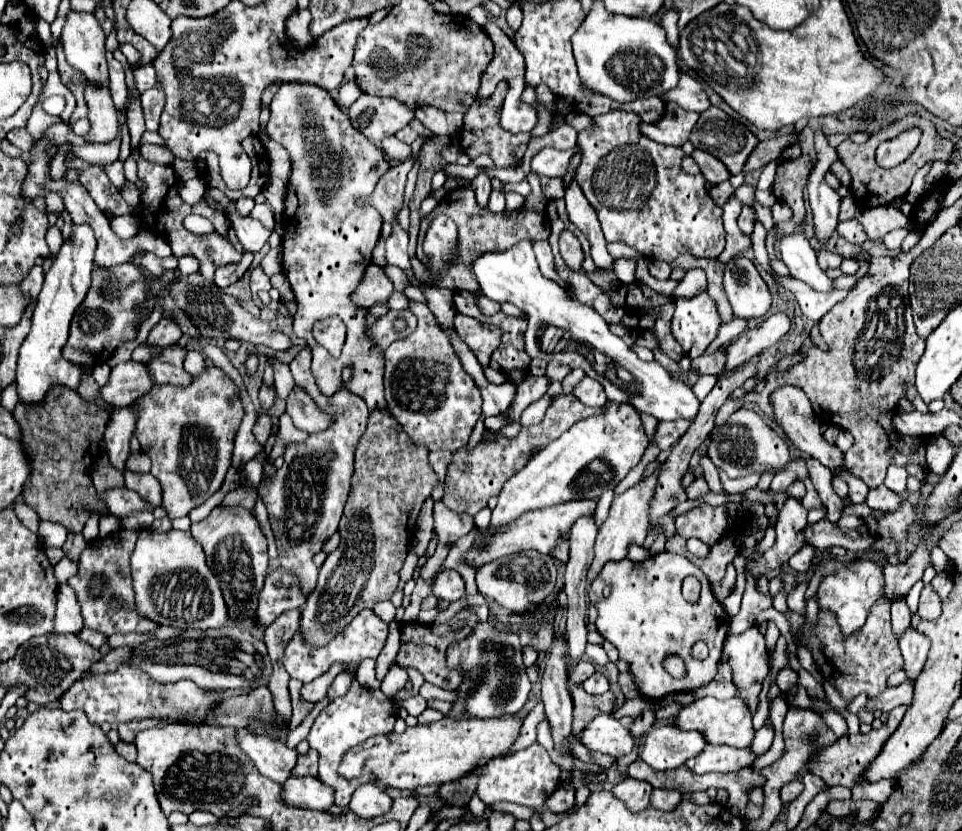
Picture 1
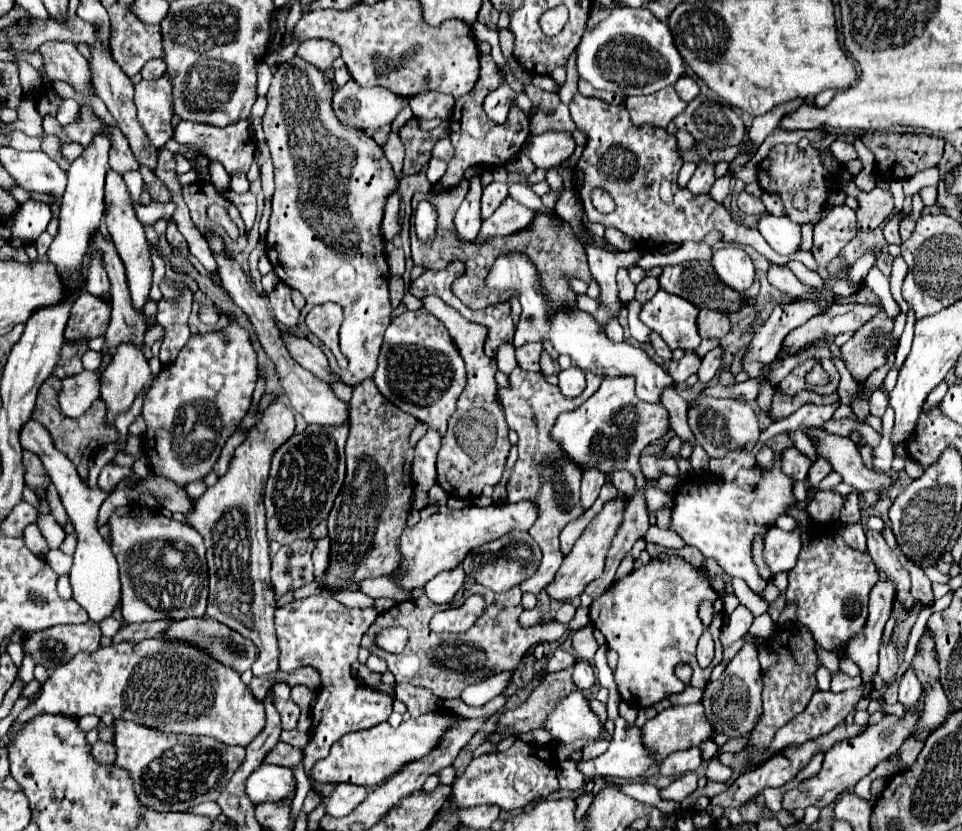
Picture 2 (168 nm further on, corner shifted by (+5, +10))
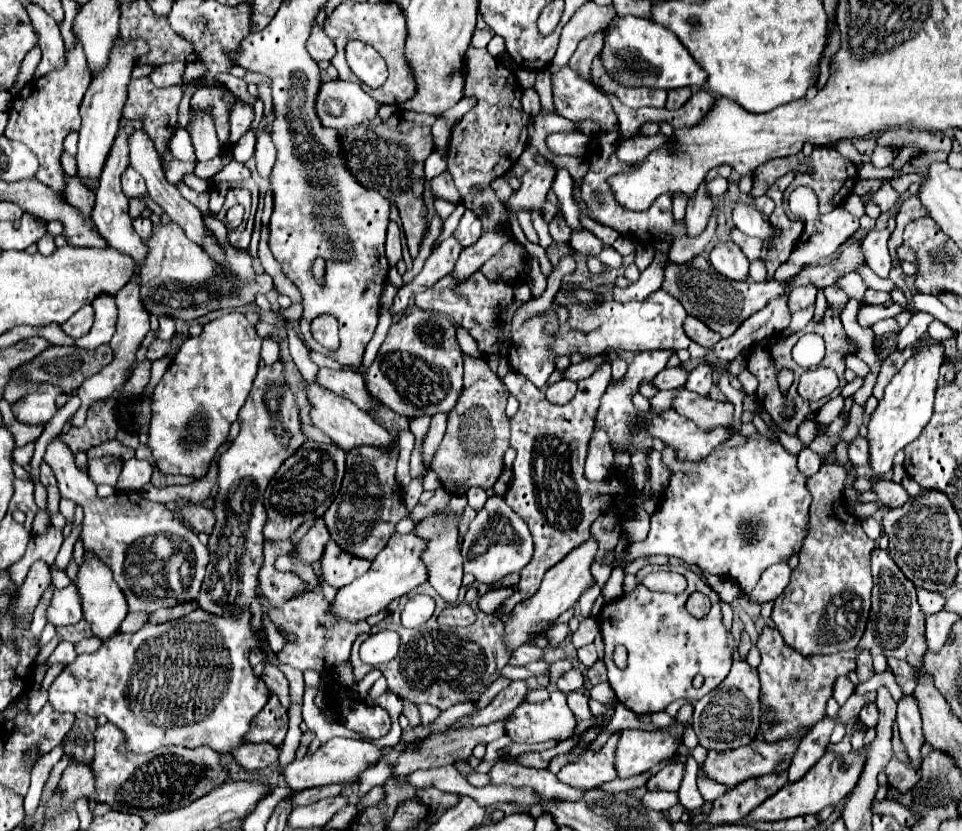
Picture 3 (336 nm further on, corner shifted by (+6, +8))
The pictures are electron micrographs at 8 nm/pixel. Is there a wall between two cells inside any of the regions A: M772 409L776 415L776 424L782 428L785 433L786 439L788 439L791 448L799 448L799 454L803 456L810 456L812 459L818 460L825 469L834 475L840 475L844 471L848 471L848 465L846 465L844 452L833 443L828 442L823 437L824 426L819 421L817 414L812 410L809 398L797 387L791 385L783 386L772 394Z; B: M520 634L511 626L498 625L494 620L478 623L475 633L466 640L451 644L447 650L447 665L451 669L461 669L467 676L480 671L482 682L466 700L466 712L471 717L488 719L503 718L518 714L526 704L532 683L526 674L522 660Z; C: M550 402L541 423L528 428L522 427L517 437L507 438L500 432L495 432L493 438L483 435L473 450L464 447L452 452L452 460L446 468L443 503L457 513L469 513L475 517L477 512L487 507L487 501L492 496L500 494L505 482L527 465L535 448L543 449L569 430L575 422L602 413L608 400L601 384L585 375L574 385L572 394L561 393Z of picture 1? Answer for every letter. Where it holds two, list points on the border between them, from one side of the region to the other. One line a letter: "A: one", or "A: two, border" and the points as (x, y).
A: one
B: one
C: two, border (573, 393), (579, 400), (589, 406), (603, 407)

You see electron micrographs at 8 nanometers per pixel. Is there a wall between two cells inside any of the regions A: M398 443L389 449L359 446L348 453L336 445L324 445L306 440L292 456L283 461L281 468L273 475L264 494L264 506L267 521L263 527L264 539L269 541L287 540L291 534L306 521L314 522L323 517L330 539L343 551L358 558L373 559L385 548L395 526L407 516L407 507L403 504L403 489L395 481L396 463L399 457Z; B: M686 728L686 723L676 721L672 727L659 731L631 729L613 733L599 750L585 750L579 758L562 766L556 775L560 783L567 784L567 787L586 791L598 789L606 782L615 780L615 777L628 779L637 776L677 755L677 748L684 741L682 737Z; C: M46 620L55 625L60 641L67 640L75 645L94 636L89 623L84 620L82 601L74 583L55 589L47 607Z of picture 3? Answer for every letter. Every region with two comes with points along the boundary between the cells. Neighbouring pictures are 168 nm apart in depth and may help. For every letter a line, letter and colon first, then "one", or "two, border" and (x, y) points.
A: two, border (346, 453), (345, 471), (339, 491), (323, 516)
B: two, border (619, 732), (613, 758), (616, 776)
C: two, border (83, 619), (81, 618), (74, 623), (55, 626)

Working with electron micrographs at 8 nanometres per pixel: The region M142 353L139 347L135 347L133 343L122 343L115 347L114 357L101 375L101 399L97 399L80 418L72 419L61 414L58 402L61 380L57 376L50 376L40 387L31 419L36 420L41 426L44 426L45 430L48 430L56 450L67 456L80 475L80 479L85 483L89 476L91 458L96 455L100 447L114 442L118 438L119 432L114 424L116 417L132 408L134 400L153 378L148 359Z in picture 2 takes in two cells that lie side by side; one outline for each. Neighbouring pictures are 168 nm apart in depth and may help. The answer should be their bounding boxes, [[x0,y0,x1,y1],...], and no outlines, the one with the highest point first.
[[100,343,153,429],[31,376,119,483]]

